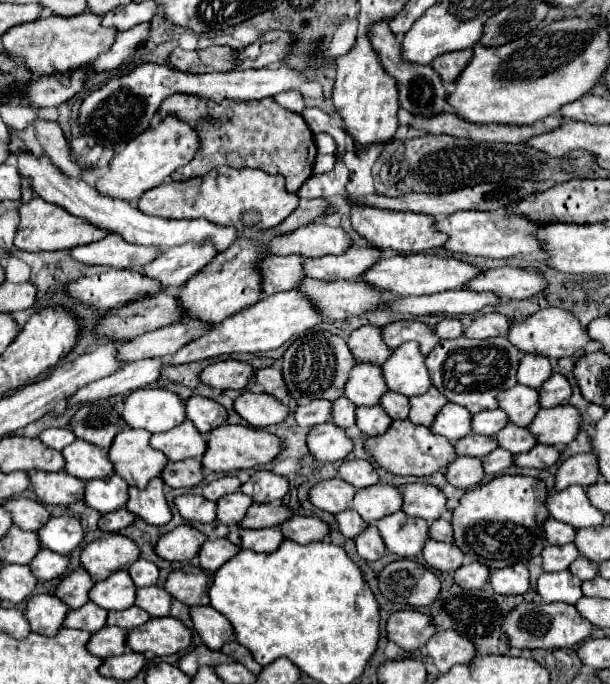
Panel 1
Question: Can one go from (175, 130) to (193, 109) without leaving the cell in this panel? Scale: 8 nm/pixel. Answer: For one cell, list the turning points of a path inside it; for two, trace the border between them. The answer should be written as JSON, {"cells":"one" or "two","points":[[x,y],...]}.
{"cells":"two","points":[[157,120],[162,121],[164,118],[166,118],[166,116],[174,115],[177,116],[182,122],[192,125],[196,129],[199,138],[199,146]]}

